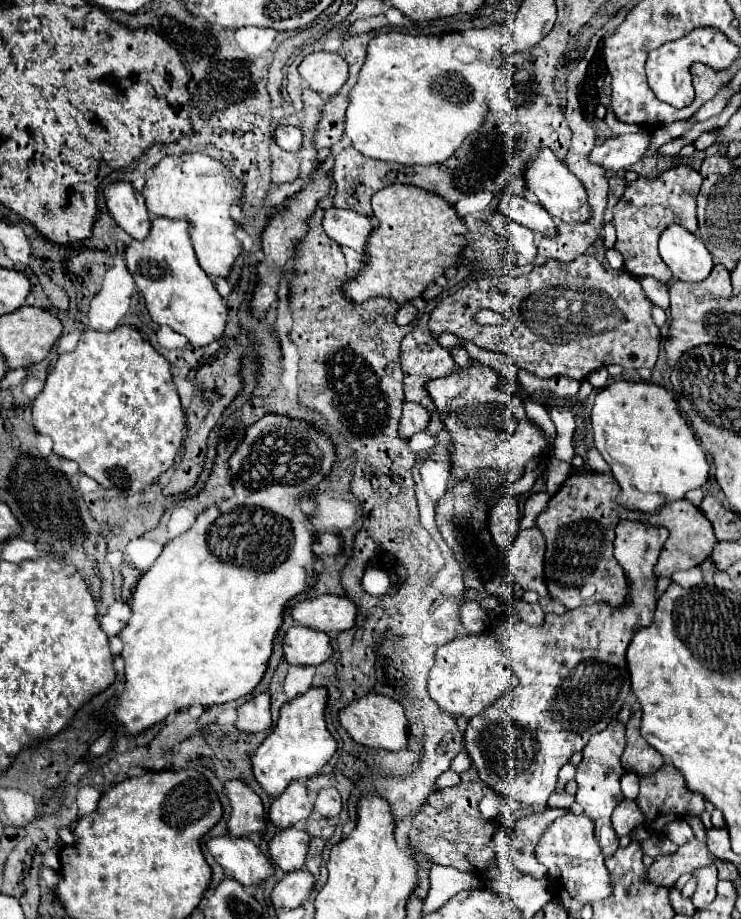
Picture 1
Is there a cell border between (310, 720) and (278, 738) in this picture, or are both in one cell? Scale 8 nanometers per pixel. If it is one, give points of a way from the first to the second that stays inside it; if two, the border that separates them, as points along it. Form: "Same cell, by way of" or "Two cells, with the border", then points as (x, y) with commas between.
Same cell, by way of (306, 725), (308, 734)

